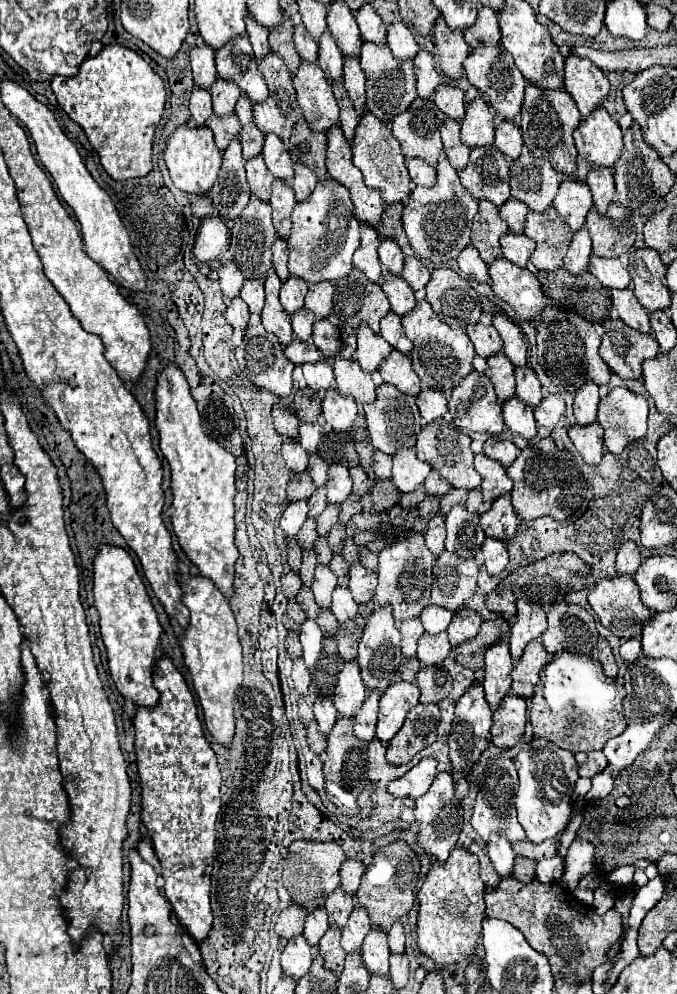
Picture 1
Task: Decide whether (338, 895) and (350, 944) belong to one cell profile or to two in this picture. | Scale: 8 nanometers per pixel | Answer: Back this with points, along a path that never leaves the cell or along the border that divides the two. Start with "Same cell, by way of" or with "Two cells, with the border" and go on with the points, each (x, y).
Two cells, with the border (342, 929), (343, 926), (345, 926), (345, 924), (347, 923), (347, 920), (349, 919), (351, 912), (356, 907)

